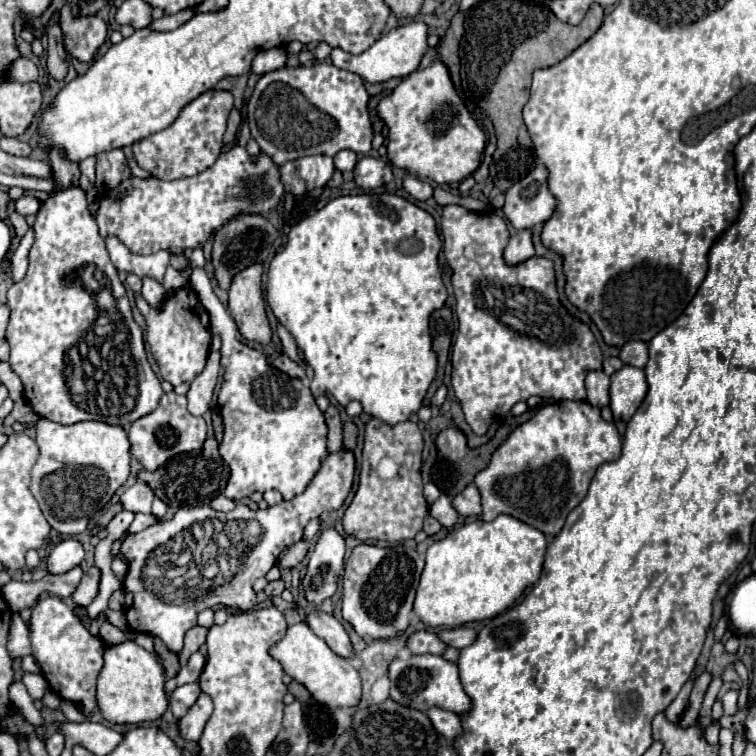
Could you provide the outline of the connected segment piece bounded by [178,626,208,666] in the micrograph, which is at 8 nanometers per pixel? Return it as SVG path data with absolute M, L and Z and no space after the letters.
M196 626L192 630L186 632L186 638L184 638L184 650L178 654L180 656L180 664L184 666L188 662L188 658L206 642L206 634L208 630L202 628L202 626Z

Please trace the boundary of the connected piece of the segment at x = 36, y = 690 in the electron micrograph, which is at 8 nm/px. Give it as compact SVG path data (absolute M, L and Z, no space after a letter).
M24 674L22 682L26 684L28 694L32 696L32 700L42 700L44 690L46 690L46 686L48 686L46 680L44 680L44 676L38 676L38 674Z

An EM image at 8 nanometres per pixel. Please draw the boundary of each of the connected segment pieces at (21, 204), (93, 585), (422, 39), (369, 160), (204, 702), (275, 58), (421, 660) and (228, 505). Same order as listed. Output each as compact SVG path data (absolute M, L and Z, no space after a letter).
M24 194L22 198L16 200L16 210L22 214L22 216L28 216L28 214L36 214L40 208L40 200L32 194Z
M92 566L92 568L84 574L84 578L82 578L80 586L76 588L76 592L72 594L74 604L78 604L78 606L88 606L98 594L99 580L100 572L98 572L98 568Z
M408 22L404 26L398 26L394 28L392 32L384 34L380 40L376 40L368 50L364 50L362 54L354 56L354 54L348 54L340 48L334 48L330 54L332 63L336 68L348 70L348 72L354 72L358 74L364 82L370 82L370 84L378 84L378 82L388 82L392 78L404 78L408 74L412 74L418 64L420 64L420 58L422 54L426 52L428 44L426 44L426 34L428 34L428 28L422 24L422 22Z
M364 156L354 168L354 182L362 190L374 190L392 182L392 166L380 158Z
M200 694L200 698L196 700L196 704L188 710L186 716L182 716L178 720L178 732L184 740L198 740L208 718L212 714L212 700L206 694Z
M272 48L272 50L264 50L260 52L254 62L252 62L252 72L254 74L266 74L266 72L272 72L272 70L278 70L278 68L284 68L286 66L286 50L284 48Z
M422 654L422 656L412 656L408 660L394 660L388 668L388 678L392 682L390 698L408 708L416 708L422 712L428 712L430 708L442 708L458 716L470 712L472 708L472 700L460 684L458 664L446 660L444 656Z
M219 494L212 502L210 502L210 506L214 508L214 510L230 512L236 504L234 504L230 498L226 498L223 494Z

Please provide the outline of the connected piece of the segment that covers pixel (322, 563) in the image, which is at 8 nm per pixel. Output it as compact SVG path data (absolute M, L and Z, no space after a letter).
M334 528L322 532L302 578L304 598L312 606L320 606L338 590L338 578L344 570L344 550L344 538Z

